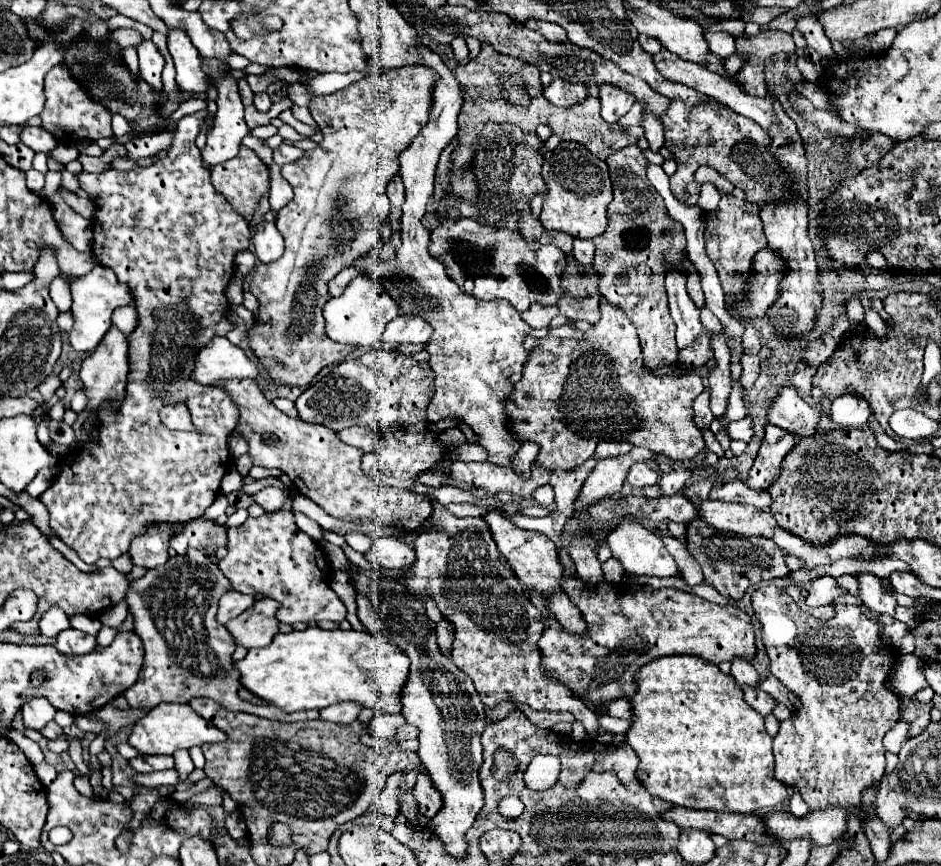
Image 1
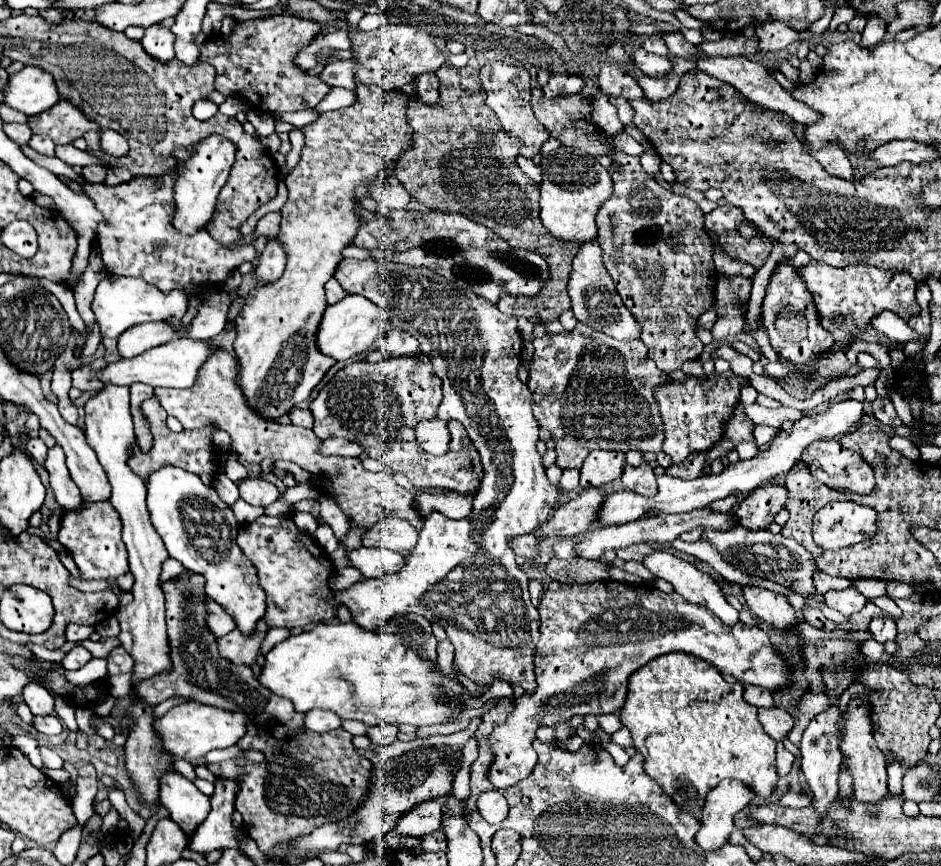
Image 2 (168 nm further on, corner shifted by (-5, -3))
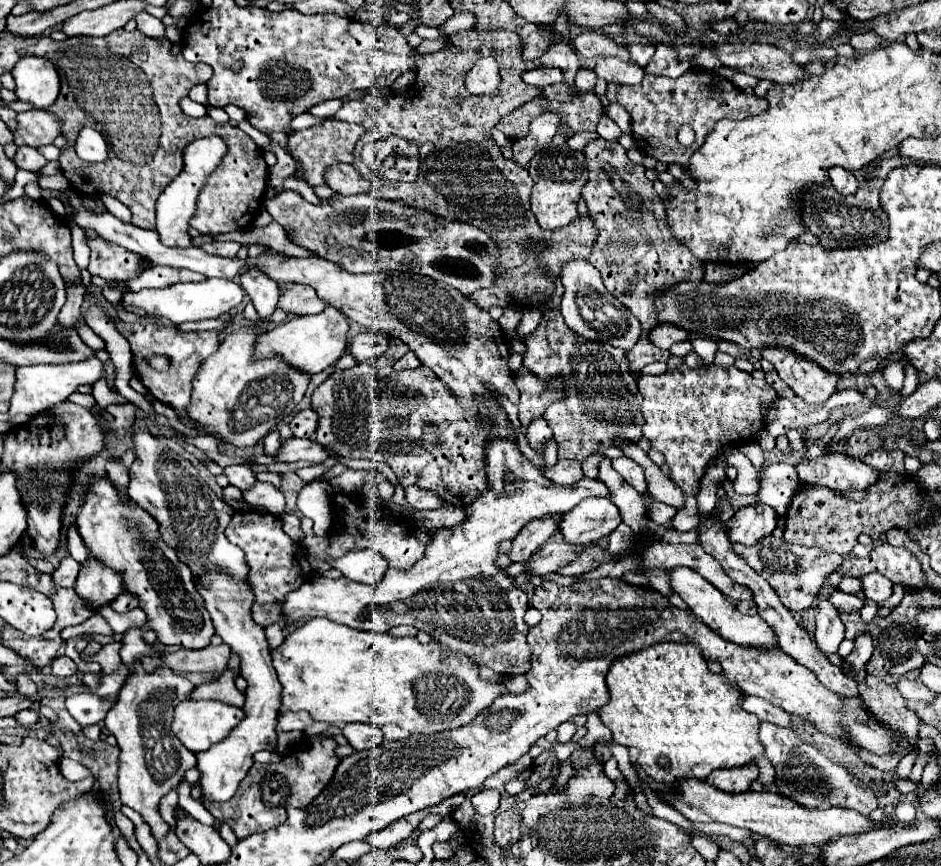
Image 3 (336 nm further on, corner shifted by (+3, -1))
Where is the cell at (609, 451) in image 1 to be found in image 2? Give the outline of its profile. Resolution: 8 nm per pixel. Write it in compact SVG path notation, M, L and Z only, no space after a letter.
M595 450L591 452L583 466L581 466L581 486L601 486L609 484L617 478L621 478L625 466L625 454L623 452L605 452L605 450Z

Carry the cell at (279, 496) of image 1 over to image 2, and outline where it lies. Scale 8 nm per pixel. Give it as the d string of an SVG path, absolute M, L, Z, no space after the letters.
M249 476L243 482L239 482L239 492L245 502L255 506L269 506L281 496L281 492L271 482L267 482L265 478L255 478L255 476Z

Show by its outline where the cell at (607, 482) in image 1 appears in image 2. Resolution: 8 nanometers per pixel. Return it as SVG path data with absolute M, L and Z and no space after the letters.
M587 488L579 496L561 504L553 516L539 526L539 540L545 536L577 536L591 528L599 512L599 504L607 492L599 488Z

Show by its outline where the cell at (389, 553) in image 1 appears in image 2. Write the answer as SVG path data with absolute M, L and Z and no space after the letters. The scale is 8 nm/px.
M361 546L357 550L349 550L347 560L363 574L363 578L381 578L387 574L395 574L405 566L405 558L399 552L387 548Z

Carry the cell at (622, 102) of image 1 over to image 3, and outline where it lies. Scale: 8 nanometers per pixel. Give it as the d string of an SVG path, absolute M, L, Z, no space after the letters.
M603 56L597 60L595 74L603 78L607 84L619 84L619 86L635 86L643 80L643 68L635 62L623 62L619 58Z

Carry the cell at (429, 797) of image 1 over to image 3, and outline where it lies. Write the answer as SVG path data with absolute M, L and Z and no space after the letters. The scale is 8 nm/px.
M419 810L415 814L409 814L407 818L401 818L399 822L393 822L391 826L379 830L379 834L371 834L367 838L367 842L373 848L391 848L395 844L399 844L401 840L405 840L413 830L417 830L417 826L423 822L423 818L429 814L429 810Z

